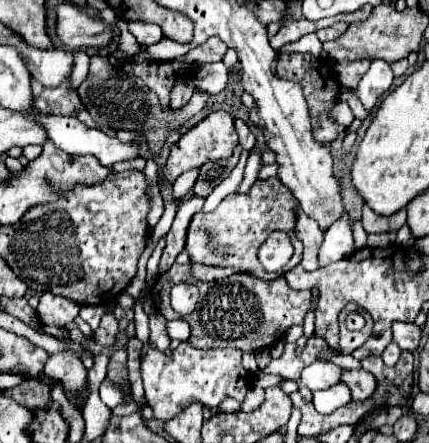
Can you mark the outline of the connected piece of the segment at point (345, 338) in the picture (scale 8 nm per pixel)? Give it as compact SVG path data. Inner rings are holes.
M348 305L340 313L340 347L342 347L342 353L352 353L356 347L362 347L370 335L372 335L372 319L370 319L370 315L366 311L358 309L356 305ZM352 311L360 313L366 319L366 325L360 331L350 331L346 327L346 315L352 313Z

